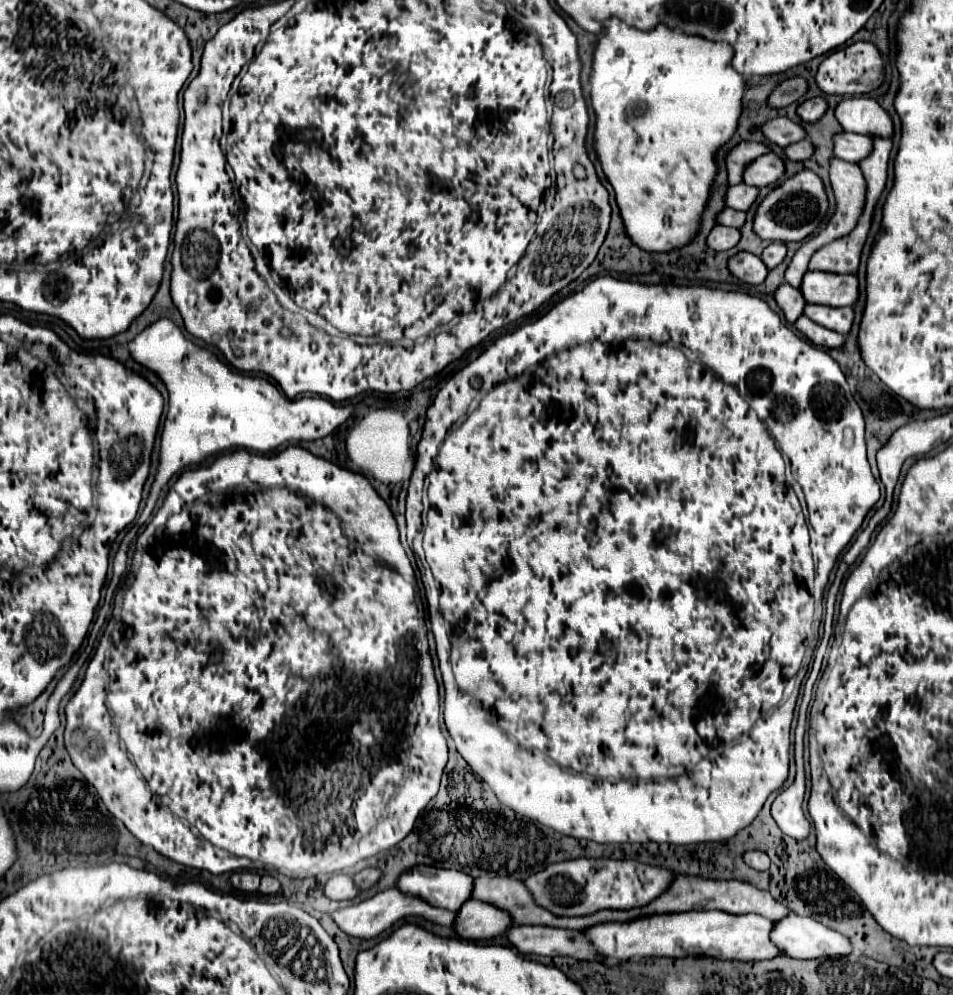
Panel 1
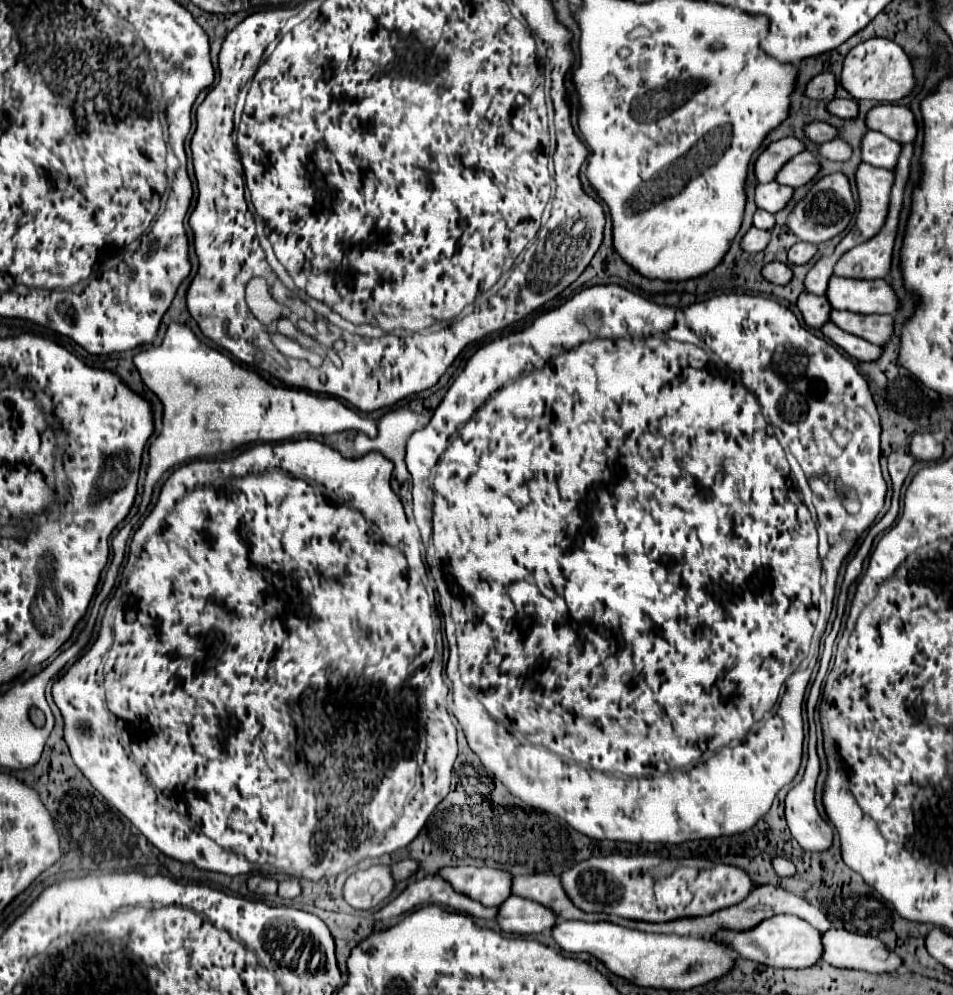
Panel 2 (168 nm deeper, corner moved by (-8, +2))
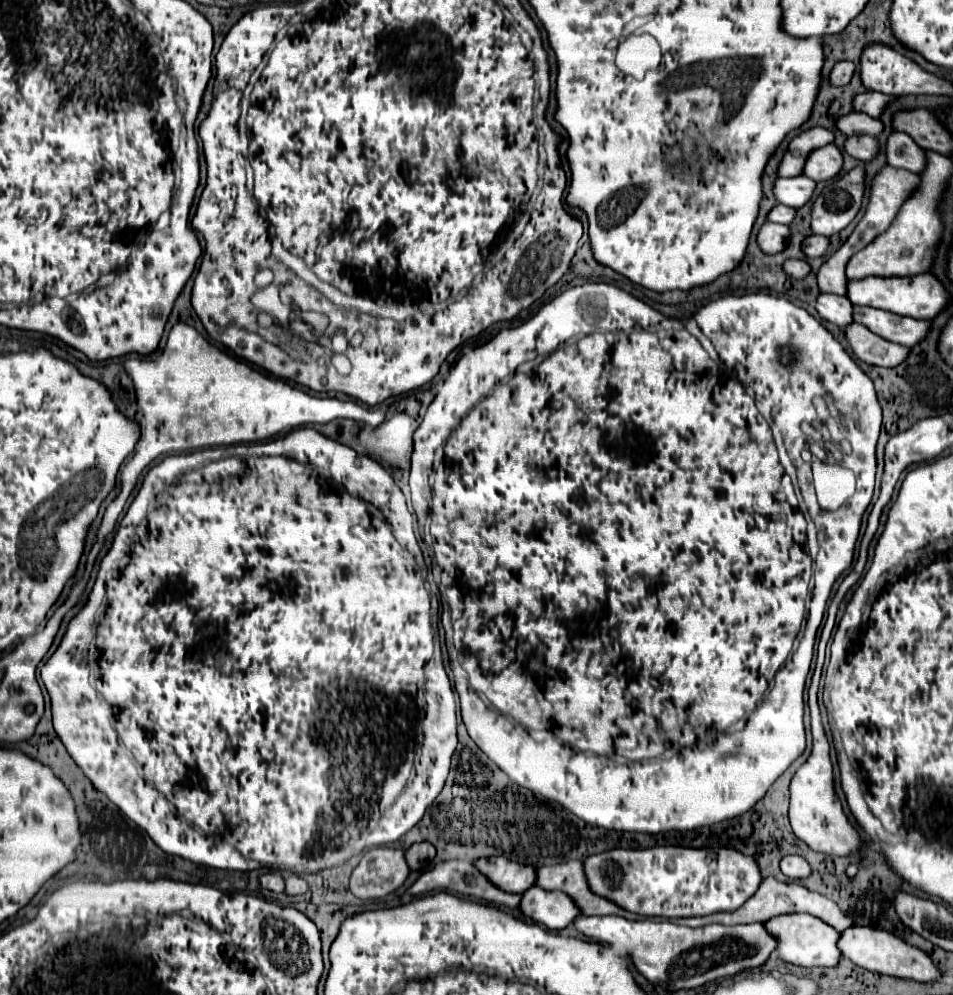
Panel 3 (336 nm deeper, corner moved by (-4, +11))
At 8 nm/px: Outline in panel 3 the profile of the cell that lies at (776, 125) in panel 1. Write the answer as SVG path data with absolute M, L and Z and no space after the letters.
M848 113L834 119L834 127L842 135L878 135L882 131L880 119L874 119L866 113Z

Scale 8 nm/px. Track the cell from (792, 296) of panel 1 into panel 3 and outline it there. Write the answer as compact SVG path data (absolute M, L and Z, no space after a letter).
M820 293L816 297L816 303L814 303L818 315L838 327L844 327L848 323L852 323L852 303L842 297L842 295L832 295L832 293Z

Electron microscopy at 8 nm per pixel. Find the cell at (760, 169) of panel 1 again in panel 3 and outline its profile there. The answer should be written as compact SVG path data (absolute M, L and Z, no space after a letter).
M824 145L820 149L814 149L806 163L802 175L814 181L826 181L832 179L842 167L842 153L836 145Z

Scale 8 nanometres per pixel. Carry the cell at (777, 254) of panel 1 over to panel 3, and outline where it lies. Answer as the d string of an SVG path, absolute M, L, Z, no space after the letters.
M810 235L802 241L802 251L806 257L820 257L828 249L828 237L824 235Z

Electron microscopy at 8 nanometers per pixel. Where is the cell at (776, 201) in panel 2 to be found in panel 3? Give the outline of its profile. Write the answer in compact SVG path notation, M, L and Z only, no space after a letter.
M778 177L774 183L774 197L778 203L784 203L788 207L802 207L804 203L808 203L812 191L814 191L814 181L808 177Z

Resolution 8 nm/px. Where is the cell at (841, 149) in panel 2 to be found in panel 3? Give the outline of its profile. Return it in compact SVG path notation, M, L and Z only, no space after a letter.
M852 135L844 141L844 153L852 155L854 159L870 161L878 153L878 141L868 135Z

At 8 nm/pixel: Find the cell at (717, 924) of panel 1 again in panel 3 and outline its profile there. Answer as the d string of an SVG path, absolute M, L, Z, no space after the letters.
M790 913L790 915L776 915L766 921L766 931L776 939L776 951L782 961L800 965L800 967L834 967L840 959L836 941L838 931L826 925L822 919L808 915L808 913Z

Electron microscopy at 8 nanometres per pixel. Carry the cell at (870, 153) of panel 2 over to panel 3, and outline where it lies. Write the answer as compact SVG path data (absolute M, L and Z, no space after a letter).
M892 131L886 139L886 161L890 167L920 173L926 167L924 149L918 147L906 133Z

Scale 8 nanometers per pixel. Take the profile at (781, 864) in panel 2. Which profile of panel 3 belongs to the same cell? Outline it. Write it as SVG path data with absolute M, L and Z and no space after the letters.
M786 855L786 857L782 857L780 869L782 869L782 873L786 877L792 877L792 879L802 879L802 877L810 875L810 865L800 855Z

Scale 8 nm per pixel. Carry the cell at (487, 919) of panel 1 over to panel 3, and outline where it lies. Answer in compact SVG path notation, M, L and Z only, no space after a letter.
M530 887L522 893L520 911L532 921L546 925L548 929L564 929L580 915L566 893L544 891L538 887Z

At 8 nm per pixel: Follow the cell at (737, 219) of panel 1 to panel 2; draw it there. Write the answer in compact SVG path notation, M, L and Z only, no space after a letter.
M756 210L756 214L754 214L754 226L756 226L756 228L772 230L774 224L776 224L774 214L770 214L770 212L766 212L766 210Z

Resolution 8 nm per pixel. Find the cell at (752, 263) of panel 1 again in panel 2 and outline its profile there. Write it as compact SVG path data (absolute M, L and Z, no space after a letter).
M772 262L772 264L766 264L764 270L762 270L764 278L768 278L772 284L788 284L792 280L792 270L782 264L782 262Z

